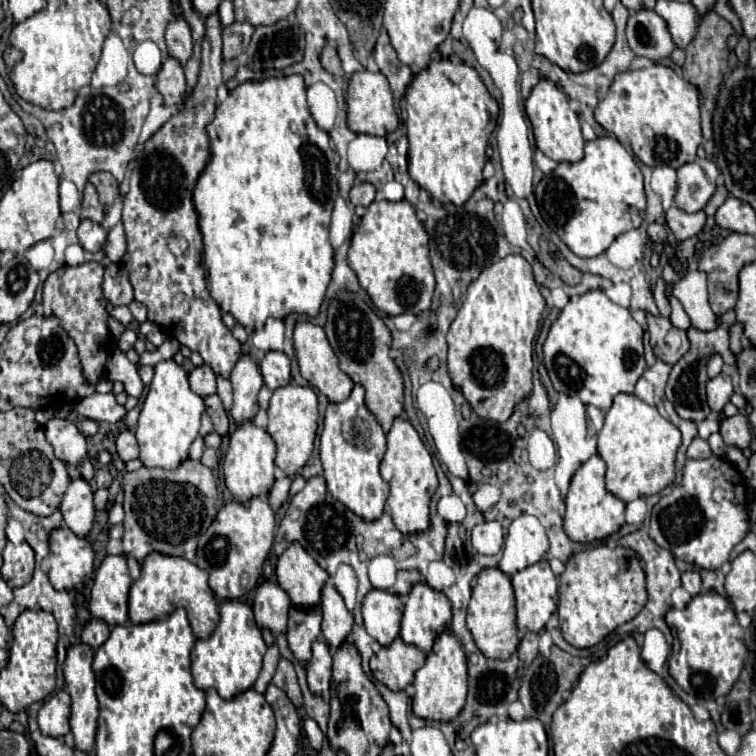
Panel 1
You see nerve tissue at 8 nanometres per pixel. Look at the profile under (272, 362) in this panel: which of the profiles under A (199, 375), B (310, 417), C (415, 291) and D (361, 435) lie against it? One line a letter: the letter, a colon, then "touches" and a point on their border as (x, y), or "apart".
A: apart
B: touches (281, 386)
C: apart
D: apart

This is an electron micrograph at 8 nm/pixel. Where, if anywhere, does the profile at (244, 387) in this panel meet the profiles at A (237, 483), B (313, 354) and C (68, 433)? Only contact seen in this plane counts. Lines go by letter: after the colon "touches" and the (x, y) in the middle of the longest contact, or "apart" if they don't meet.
A: touches (243, 422)
B: apart
C: apart

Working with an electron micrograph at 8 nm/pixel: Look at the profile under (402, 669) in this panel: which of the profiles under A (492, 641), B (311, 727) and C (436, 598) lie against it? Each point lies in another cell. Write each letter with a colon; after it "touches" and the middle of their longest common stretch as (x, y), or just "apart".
A: apart
B: apart
C: touches (412, 645)

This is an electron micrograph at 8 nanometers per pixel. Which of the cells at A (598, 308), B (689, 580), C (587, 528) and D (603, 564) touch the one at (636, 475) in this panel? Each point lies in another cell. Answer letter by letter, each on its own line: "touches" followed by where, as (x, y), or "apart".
A: touches (616, 395)
B: apart
C: touches (604, 480)
D: apart

